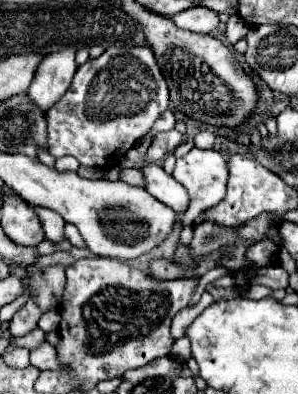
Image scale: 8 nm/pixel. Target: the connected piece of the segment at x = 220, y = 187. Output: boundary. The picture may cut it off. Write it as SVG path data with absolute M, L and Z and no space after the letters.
M193 148L189 154L185 154L183 158L177 158L175 164L175 172L173 172L175 180L181 182L189 196L191 196L191 204L189 210L181 216L181 226L189 226L195 216L199 216L203 210L213 208L215 204L219 204L225 198L225 190L227 190L227 178L229 178L229 166L227 166L227 158L221 156L215 150L201 150L201 148Z

